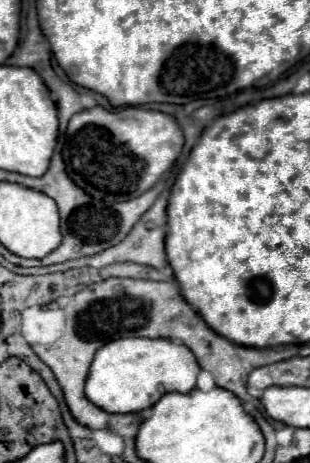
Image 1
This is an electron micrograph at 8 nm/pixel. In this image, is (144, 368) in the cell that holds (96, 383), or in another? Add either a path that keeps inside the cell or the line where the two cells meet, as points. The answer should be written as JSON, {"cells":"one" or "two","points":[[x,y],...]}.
{"cells":"one","points":[[118,377]]}

